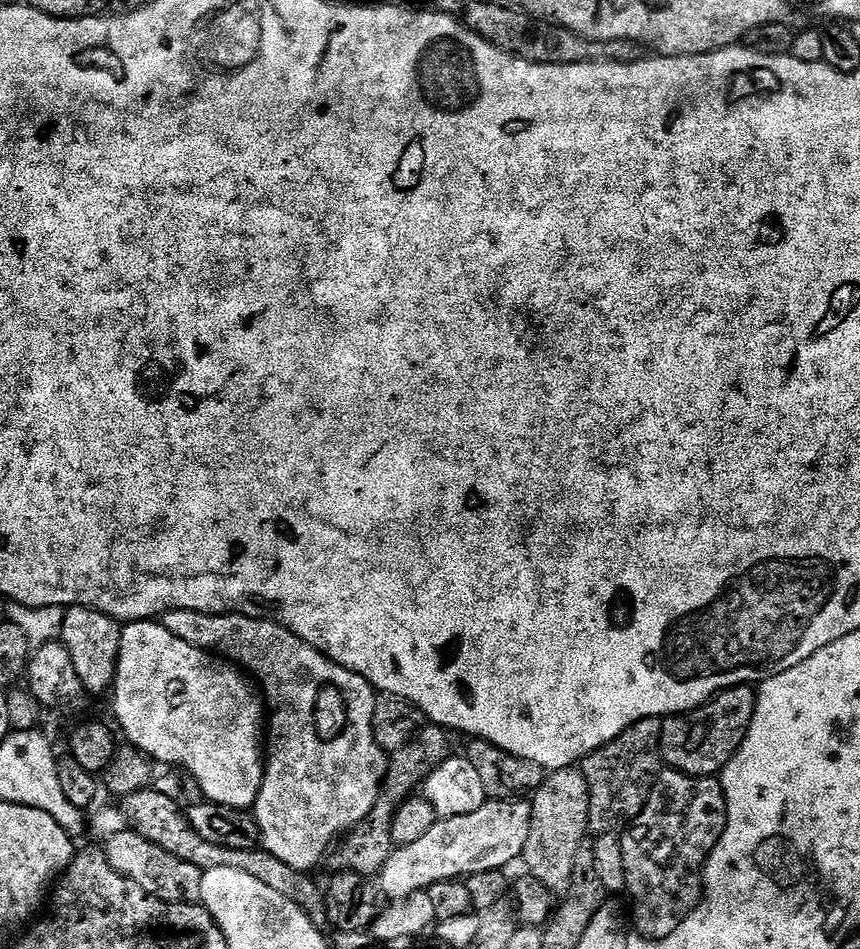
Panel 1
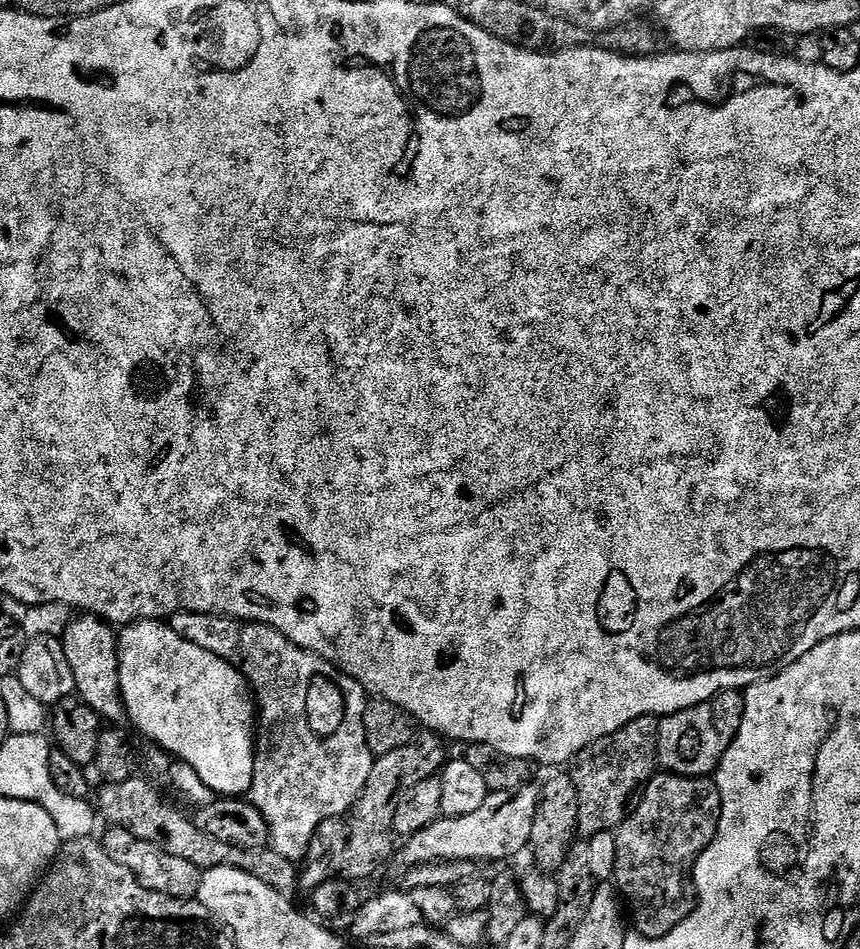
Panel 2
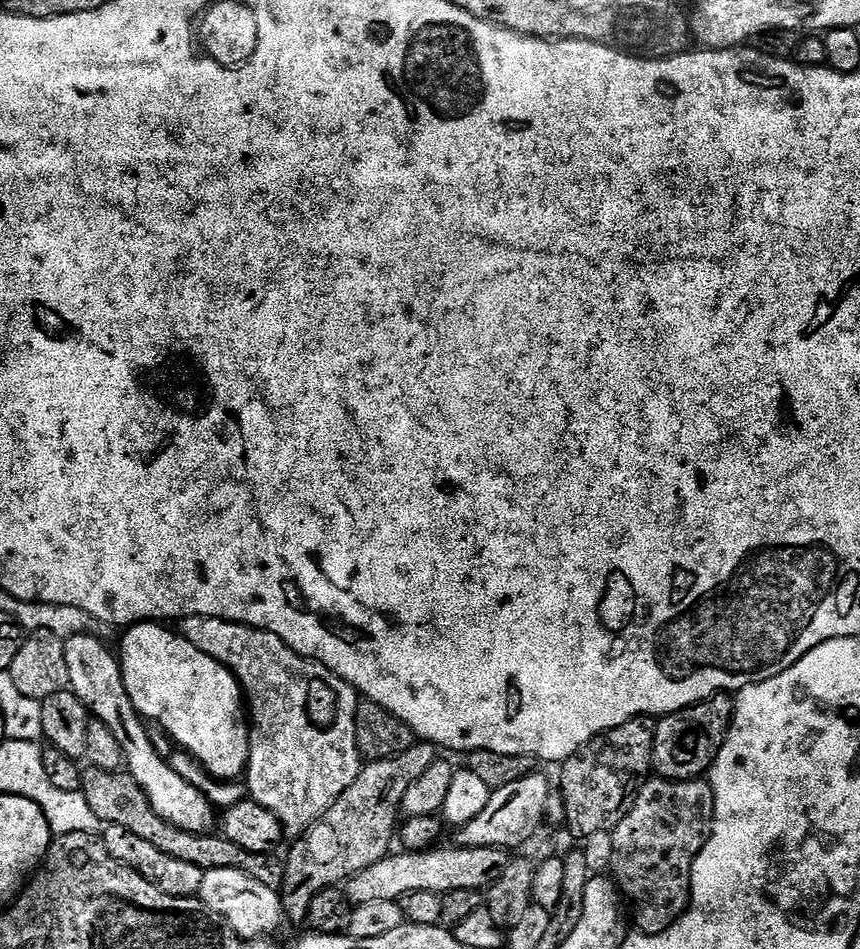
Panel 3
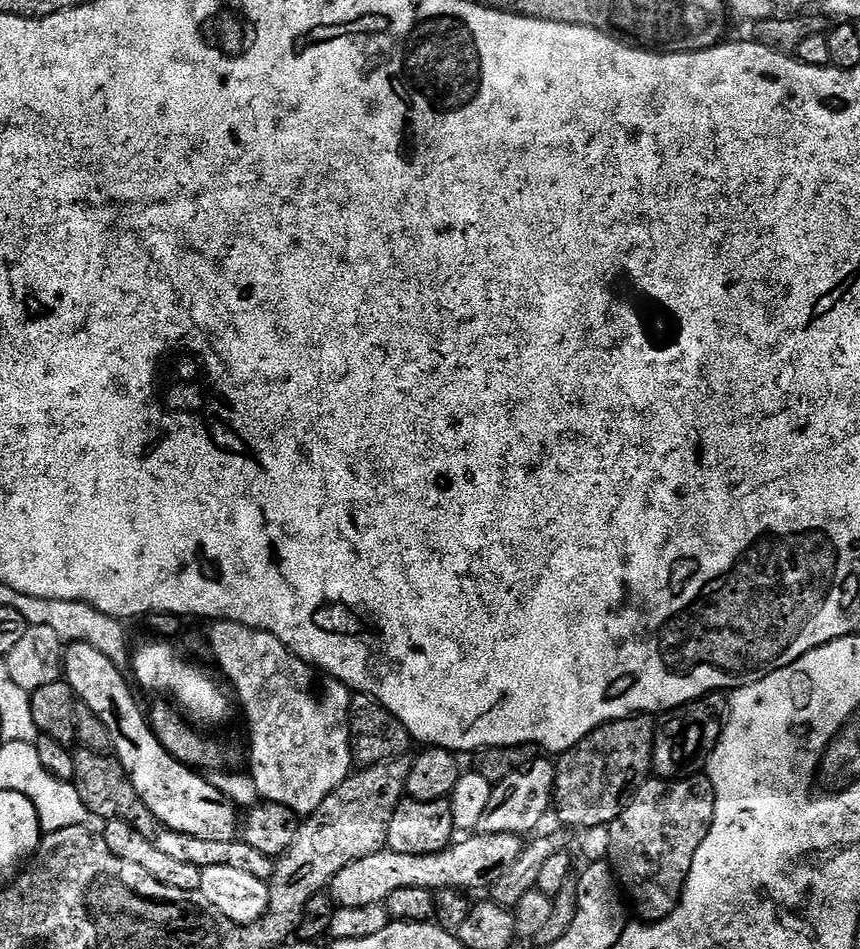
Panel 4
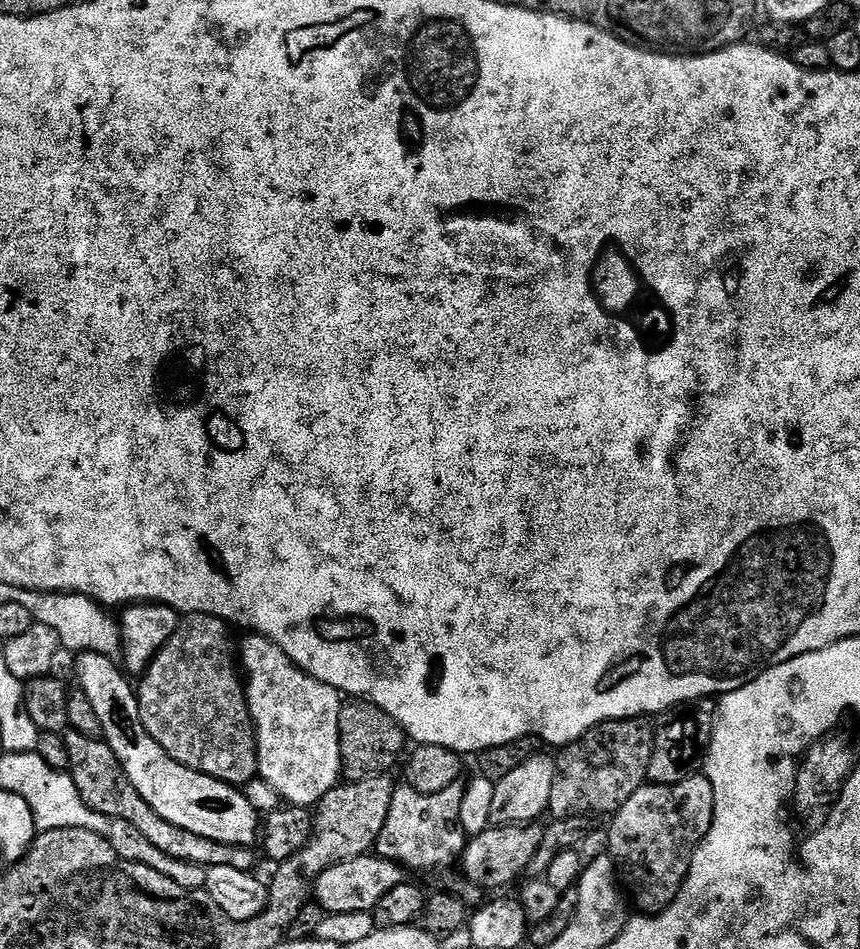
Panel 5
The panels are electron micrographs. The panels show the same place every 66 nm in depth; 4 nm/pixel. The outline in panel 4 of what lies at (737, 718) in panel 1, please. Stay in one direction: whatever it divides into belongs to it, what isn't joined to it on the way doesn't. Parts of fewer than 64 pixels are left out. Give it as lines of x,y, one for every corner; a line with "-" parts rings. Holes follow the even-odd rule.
707,699
692,700
659,717
654,738
652,770
659,779
678,780
699,773
705,767
712,747
720,738
721,721

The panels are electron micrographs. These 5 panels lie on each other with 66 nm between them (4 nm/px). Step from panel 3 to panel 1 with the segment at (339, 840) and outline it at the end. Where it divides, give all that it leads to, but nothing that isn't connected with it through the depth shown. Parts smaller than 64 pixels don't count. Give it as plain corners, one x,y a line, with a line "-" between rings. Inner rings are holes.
429,723
421,727
414,739
406,742
406,746
391,753
388,770
384,773
380,797
376,800
374,810
370,810
368,818
335,845
330,856
331,871
333,873
356,872
360,876
375,877
382,870
386,858
390,858
390,854
394,851
392,815
400,809
400,805
405,800
409,799
410,794
415,793
412,792
415,788
417,791
423,785
431,772
438,770
438,766
442,766
442,762
446,762
451,756
457,755
461,748
461,733
449,732
446,728

